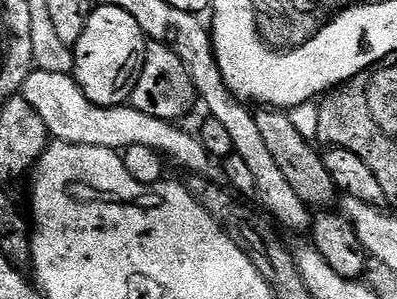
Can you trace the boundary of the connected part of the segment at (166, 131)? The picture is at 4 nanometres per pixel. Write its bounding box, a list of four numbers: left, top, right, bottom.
[21,69,213,176]

